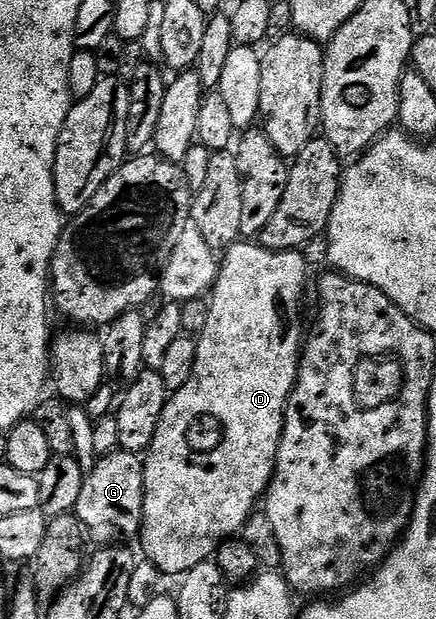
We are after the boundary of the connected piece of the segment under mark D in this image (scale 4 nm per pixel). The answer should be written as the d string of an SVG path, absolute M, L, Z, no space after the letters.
M236 243L222 254L221 264L218 266L218 277L214 288L209 293L211 314L208 315L207 322L203 325L203 334L197 337L195 365L192 367L190 376L170 394L160 422L157 423L151 448L146 451L143 463L145 491L143 492L143 527L141 530L142 556L151 561L163 575L186 575L191 569L206 562L224 541L234 538L242 530L251 514L256 512L258 505L255 504L258 501L260 504L264 500L267 490L271 487L271 479L275 476L279 440L283 434L283 417L287 414L287 401L295 389L295 380L299 377L301 346L305 341L303 321L299 318L299 312L303 309L303 292L307 289L307 261L302 257L303 255L299 251L290 253L269 251L258 243Z

